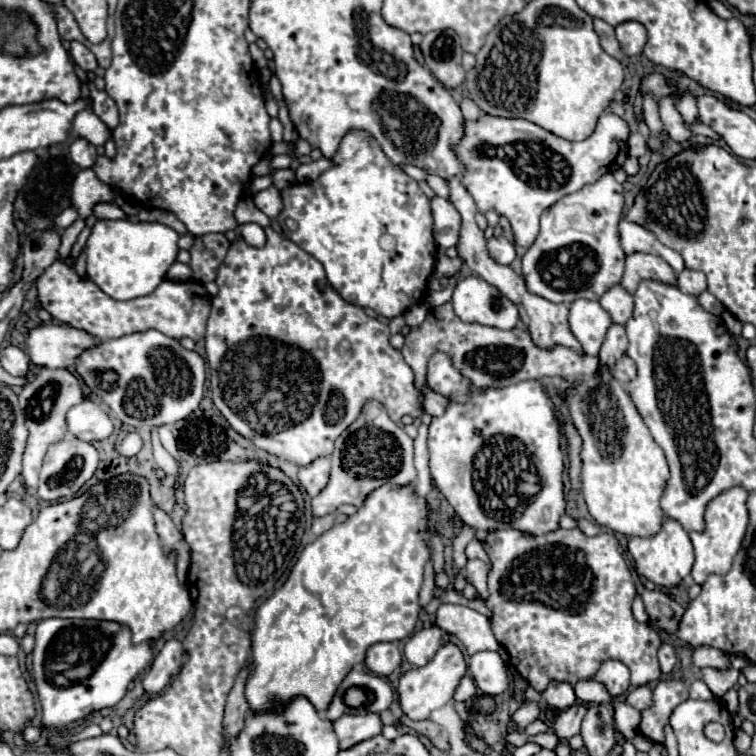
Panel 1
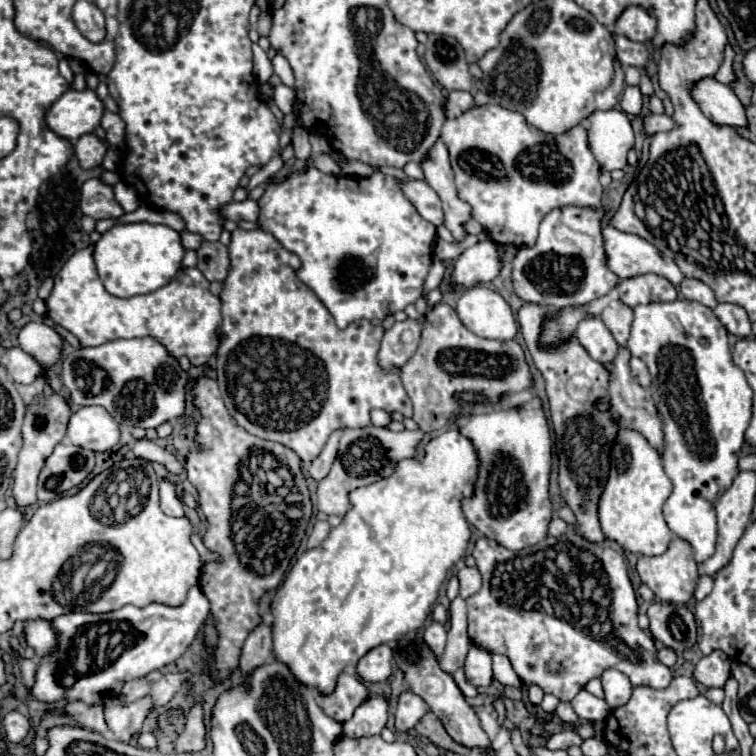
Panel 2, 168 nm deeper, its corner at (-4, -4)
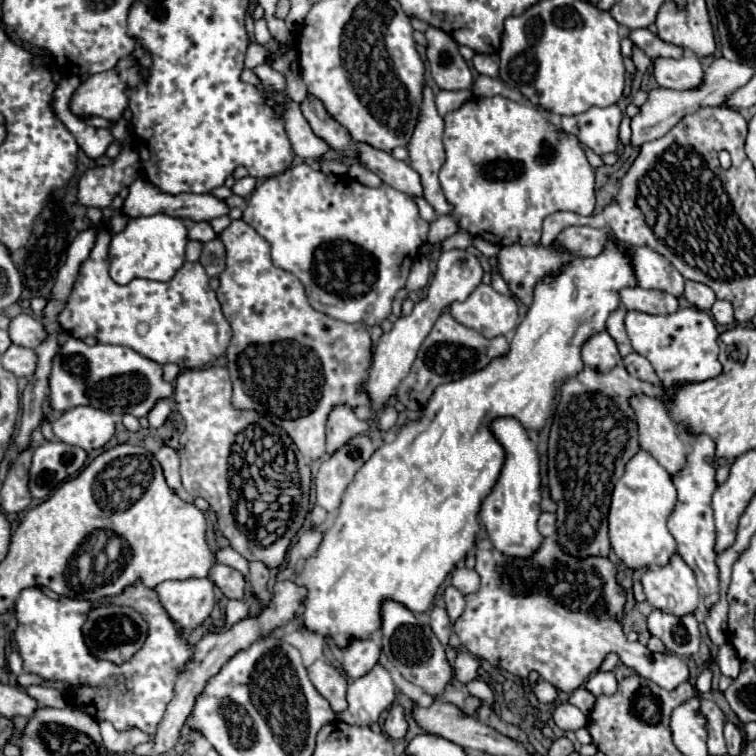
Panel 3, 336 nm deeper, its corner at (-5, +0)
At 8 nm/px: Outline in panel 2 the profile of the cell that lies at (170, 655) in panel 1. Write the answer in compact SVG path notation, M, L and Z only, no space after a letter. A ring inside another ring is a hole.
M144 696L138 702L124 704L120 700L110 700L104 704L104 718L112 732L112 736L120 742L130 742L136 734L140 734L148 712L154 708L154 700Z

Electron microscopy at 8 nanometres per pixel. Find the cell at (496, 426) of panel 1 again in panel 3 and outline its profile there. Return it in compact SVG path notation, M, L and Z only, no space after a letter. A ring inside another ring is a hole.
M509 416L495 418L491 420L489 428L505 450L505 464L497 484L493 486L491 494L481 504L479 520L485 524L489 540L499 552L507 556L529 558L541 546L541 540L543 540L543 536L537 530L537 520L541 516L539 450L537 450L537 444L531 440L527 428L523 428L523 424L515 418L509 418Z

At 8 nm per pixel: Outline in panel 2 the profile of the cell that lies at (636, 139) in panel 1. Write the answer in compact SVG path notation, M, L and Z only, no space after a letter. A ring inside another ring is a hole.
M626 86L620 106L622 106L622 110L626 114L640 116L640 112L642 112L642 94L640 94L640 88L638 86Z

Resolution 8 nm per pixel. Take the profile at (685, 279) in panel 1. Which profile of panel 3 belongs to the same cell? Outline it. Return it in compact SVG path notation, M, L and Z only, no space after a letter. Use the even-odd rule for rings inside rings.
M685 280L685 298L701 310L711 310L711 306L717 300L715 292L711 292L711 288L707 288L707 284L699 284L693 280Z

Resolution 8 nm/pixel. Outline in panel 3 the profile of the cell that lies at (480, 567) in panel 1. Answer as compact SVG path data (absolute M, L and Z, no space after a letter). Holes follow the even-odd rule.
M459 566L455 568L453 576L451 576L451 584L463 592L465 596L471 594L471 592L477 592L479 590L479 574L471 568L465 568L465 566Z

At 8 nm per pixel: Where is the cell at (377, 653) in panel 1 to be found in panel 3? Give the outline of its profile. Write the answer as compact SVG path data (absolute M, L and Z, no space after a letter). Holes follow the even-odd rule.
M353 640L347 648L343 648L343 668L349 678L359 678L371 672L371 668L379 662L381 646L375 640Z

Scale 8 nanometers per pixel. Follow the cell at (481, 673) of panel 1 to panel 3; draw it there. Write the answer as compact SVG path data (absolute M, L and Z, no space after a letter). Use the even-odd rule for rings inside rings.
M459 652L457 660L455 660L455 678L459 682L467 684L479 676L479 666L481 666L481 662L473 654Z

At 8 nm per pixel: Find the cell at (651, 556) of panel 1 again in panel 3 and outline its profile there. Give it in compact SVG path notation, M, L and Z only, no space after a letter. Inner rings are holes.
M677 552L671 556L667 566L647 568L641 584L649 604L663 612L685 616L699 604L699 586L695 584L695 574Z

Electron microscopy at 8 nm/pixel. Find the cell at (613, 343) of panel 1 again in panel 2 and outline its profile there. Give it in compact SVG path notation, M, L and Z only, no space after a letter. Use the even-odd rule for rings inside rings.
M620 348L618 350L618 356L616 360L612 362L612 370L610 370L610 404L612 404L612 410L620 416L620 422L624 428L628 430L636 430L640 432L652 448L658 450L658 454L662 456L664 452L664 432L662 432L662 420L656 412L656 406L654 406L654 400L650 396L650 390L648 388L642 388L630 374L630 366L628 366L628 360L630 360L630 352L626 348Z

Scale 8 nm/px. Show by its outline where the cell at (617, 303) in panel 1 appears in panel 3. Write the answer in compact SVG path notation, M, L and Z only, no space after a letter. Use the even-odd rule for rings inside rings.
M619 306L615 312L611 312L611 316L607 320L607 332L617 342L617 348L619 348L621 356L627 356L633 350L631 342L629 342L629 336L625 332L625 314L627 314L627 310L623 306Z

